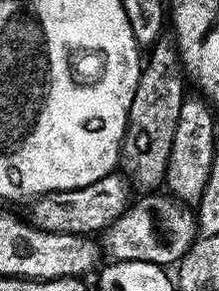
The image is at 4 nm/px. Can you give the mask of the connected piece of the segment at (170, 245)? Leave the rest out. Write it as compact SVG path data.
M147 192L139 197L102 231L101 246L106 257L116 262L141 260L164 268L174 267L185 256L185 252L189 252L195 239L196 211L167 192Z

